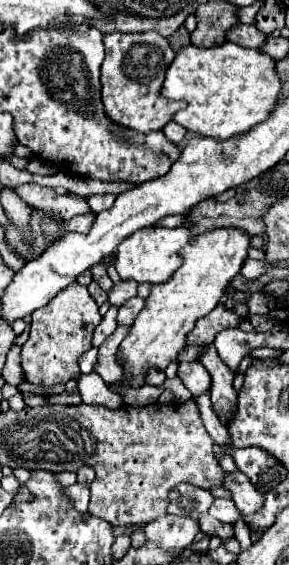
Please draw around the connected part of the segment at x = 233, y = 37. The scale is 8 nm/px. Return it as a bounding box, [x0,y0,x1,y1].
[227,24,267,48]

